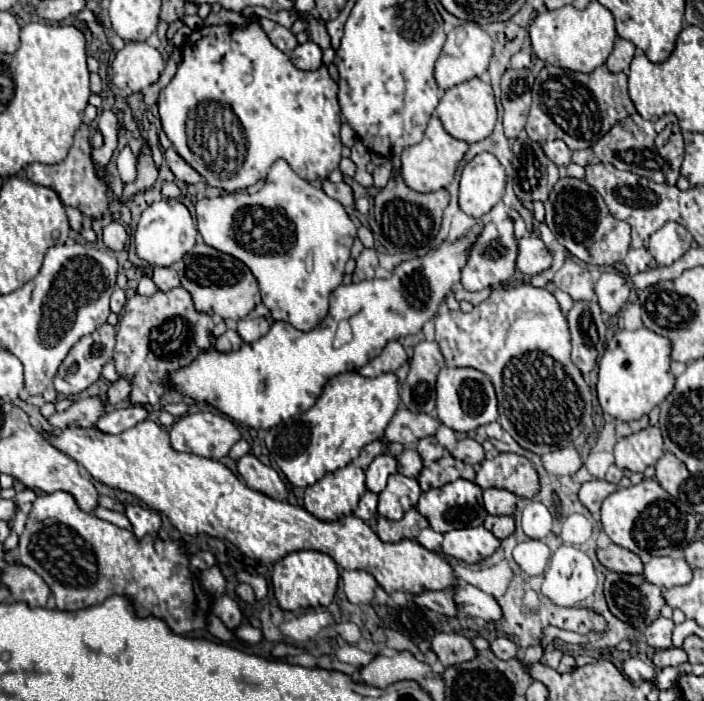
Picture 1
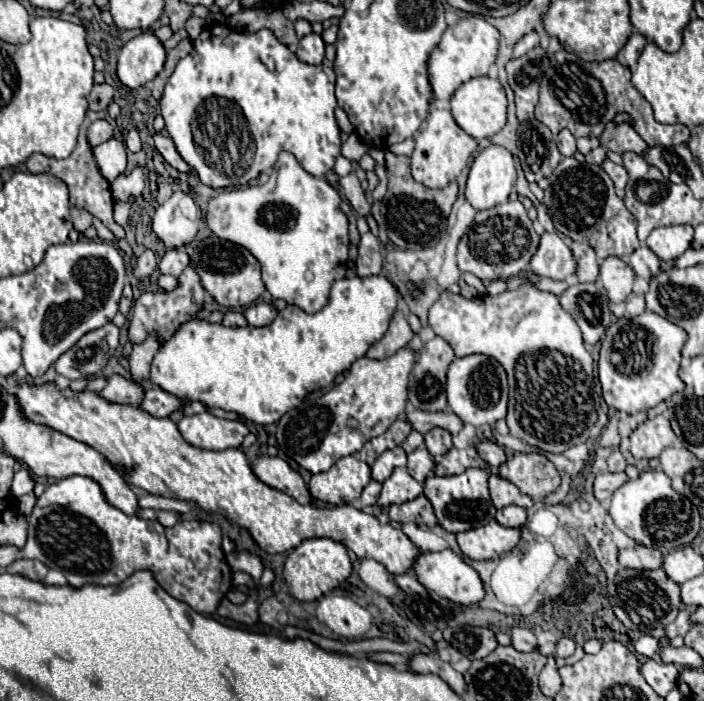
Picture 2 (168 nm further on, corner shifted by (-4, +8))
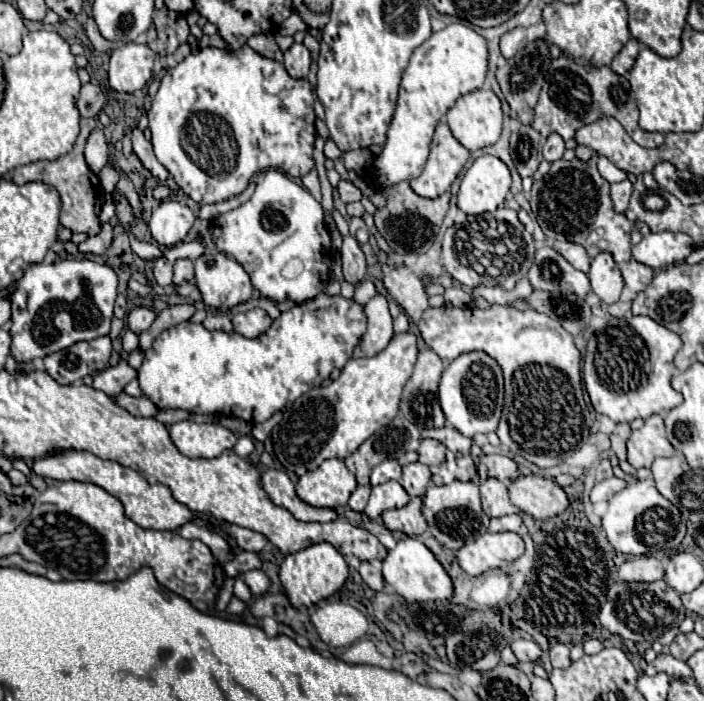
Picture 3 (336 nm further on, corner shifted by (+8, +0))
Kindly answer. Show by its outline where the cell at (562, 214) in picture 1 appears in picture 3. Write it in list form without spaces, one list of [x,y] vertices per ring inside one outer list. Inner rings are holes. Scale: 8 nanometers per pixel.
[[[596,156],[588,162],[576,158],[572,162],[556,160],[550,166],[550,172],[544,176],[544,186],[540,190],[538,224],[548,238],[554,230],[564,234],[566,240],[584,246],[590,258],[596,258],[600,252],[608,252],[616,264],[630,260],[632,222],[624,214],[614,212],[610,184],[596,170]]]

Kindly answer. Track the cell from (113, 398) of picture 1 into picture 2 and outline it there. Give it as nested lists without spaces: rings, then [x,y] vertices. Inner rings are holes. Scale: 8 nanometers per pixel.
[[[154,332],[150,334],[144,342],[140,344],[134,344],[132,348],[132,354],[130,354],[130,372],[132,372],[132,378],[136,378],[136,382],[142,382],[146,378],[150,378],[150,364],[152,364],[152,358],[156,354],[156,350],[160,348],[160,336]]]

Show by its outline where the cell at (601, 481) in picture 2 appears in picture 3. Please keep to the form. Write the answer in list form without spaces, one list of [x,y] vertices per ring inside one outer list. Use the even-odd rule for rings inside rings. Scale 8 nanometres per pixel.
[[[618,478],[602,480],[602,482],[598,482],[598,484],[592,488],[590,500],[592,500],[592,504],[604,502],[604,500],[608,500],[610,496],[614,496],[618,490],[622,490],[624,486],[626,486],[626,482],[624,482],[624,480],[618,480]]]

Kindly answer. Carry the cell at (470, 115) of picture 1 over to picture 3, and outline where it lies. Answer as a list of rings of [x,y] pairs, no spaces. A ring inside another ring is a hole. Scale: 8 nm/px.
[[[474,90],[456,100],[446,122],[452,136],[468,150],[480,150],[498,140],[502,132],[502,108],[492,90]]]

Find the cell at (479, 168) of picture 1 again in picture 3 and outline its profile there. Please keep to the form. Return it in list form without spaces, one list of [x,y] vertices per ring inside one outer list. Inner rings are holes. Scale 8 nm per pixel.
[[[484,154],[472,162],[460,182],[458,208],[472,216],[496,210],[496,206],[504,202],[508,190],[510,172],[506,164],[496,156]]]

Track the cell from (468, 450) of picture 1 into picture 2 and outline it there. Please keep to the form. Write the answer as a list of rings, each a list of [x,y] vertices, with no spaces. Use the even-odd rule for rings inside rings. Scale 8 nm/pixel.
[[[482,440],[482,442],[476,446],[476,450],[478,450],[478,454],[488,462],[490,468],[498,468],[498,466],[504,464],[506,458],[508,458],[508,454],[505,453],[504,448],[498,446],[498,444],[492,442],[492,440]]]

